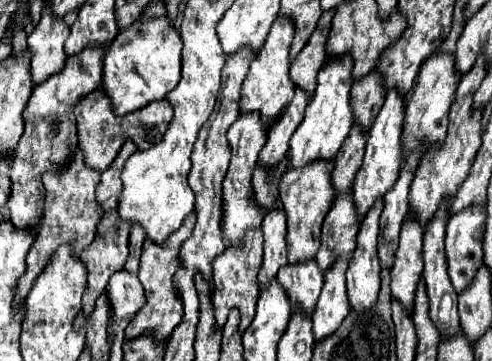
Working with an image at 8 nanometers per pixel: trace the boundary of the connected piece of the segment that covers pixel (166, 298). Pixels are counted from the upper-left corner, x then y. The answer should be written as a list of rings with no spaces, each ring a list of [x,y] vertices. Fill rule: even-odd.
[[[195,214],[187,216],[187,220],[181,224],[179,230],[175,230],[163,244],[153,244],[151,240],[145,240],[143,246],[143,254],[141,254],[141,270],[139,270],[139,280],[145,288],[145,306],[131,318],[129,326],[125,328],[125,342],[127,340],[135,340],[135,336],[141,336],[143,332],[155,332],[155,340],[159,340],[159,344],[169,338],[169,334],[173,332],[173,328],[177,324],[183,322],[183,304],[177,300],[175,290],[173,290],[173,274],[179,268],[179,248],[183,244],[185,238],[189,238],[191,228],[195,224]]]

